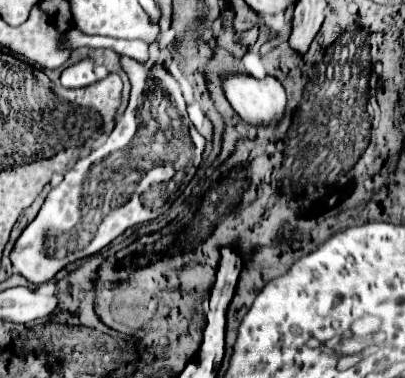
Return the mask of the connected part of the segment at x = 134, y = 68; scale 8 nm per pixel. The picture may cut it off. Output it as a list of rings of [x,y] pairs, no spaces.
[[[121,57],[123,69],[127,71],[133,91],[131,91],[131,105],[143,105],[143,99],[147,99],[147,65],[141,65],[129,57]]]

